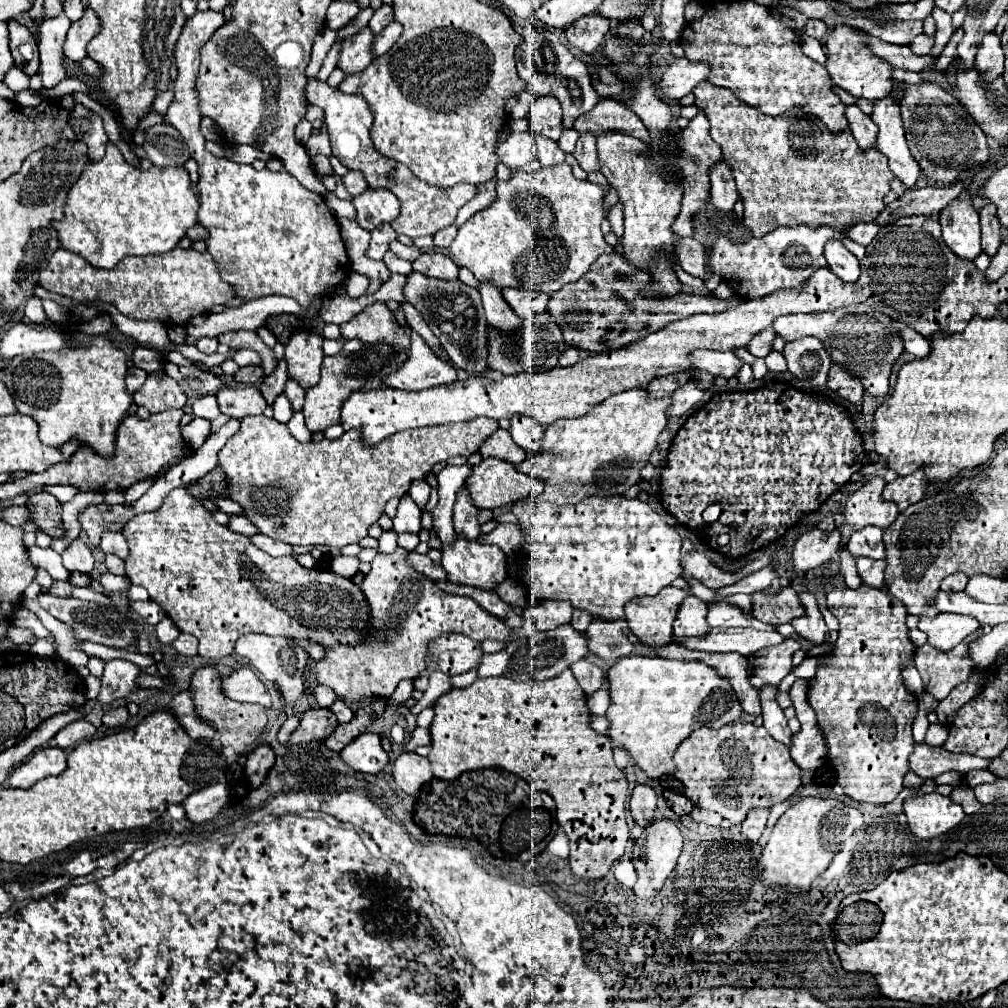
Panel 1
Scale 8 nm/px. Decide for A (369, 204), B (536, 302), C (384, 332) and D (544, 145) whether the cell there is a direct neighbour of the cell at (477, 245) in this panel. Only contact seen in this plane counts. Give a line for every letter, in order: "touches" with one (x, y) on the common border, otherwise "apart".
A: apart
B: touches (525, 290)
C: apart
D: touches (552, 166)

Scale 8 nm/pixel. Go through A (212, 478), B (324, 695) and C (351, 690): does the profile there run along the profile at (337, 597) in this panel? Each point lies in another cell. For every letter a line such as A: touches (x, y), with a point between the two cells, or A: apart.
A: touches (192, 496)
B: apart
C: touches (366, 625)

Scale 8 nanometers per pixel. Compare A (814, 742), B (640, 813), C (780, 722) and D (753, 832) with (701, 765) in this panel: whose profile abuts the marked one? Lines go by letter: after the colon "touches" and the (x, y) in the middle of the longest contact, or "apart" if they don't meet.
A: touches (793, 760)
B: apart
C: touches (775, 739)
D: touches (753, 810)

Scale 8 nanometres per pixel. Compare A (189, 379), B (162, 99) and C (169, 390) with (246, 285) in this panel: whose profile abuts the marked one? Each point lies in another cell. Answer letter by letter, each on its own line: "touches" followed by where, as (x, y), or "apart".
A: apart
B: touches (172, 101)
C: apart

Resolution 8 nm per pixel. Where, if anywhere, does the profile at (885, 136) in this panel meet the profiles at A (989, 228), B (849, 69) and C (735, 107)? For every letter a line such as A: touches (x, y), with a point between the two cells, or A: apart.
A: apart
B: touches (882, 98)
C: touches (887, 162)

